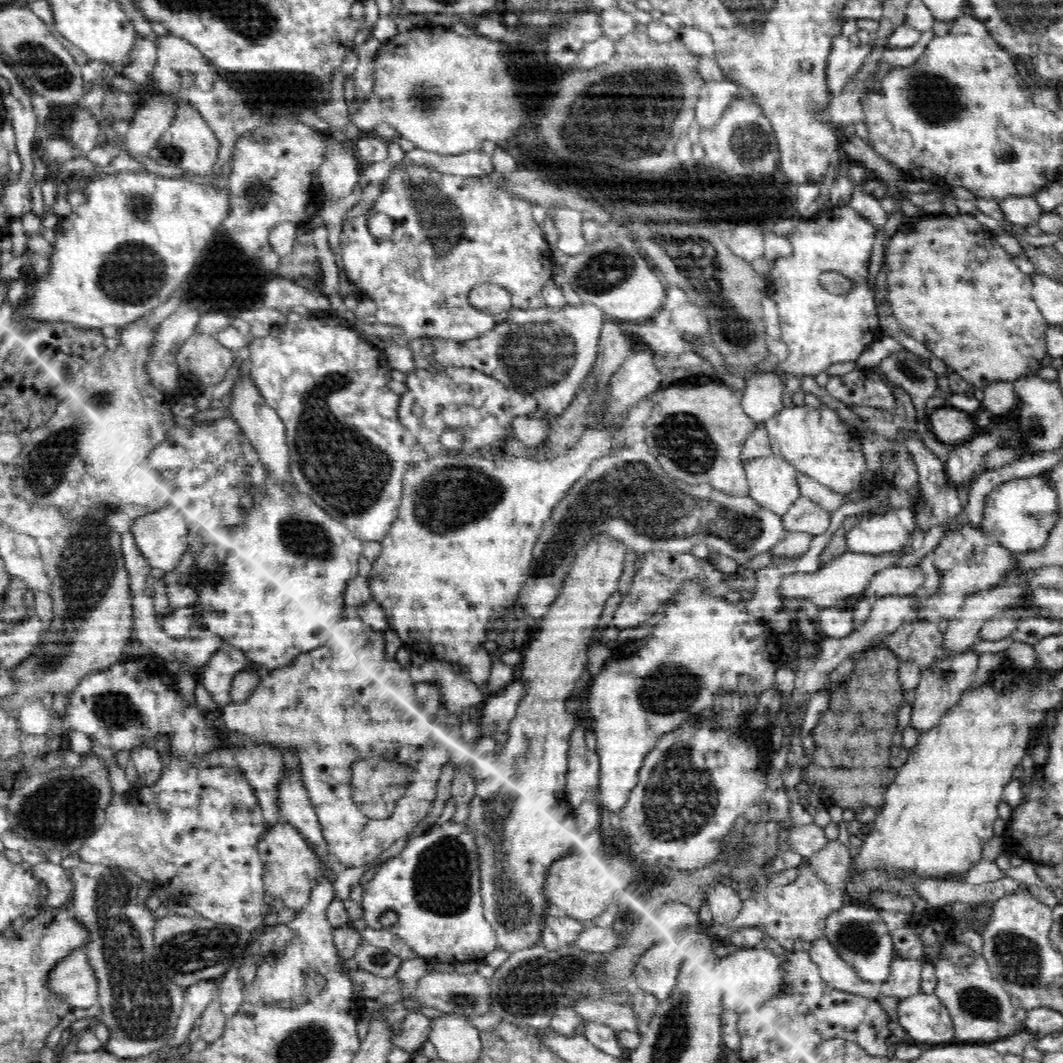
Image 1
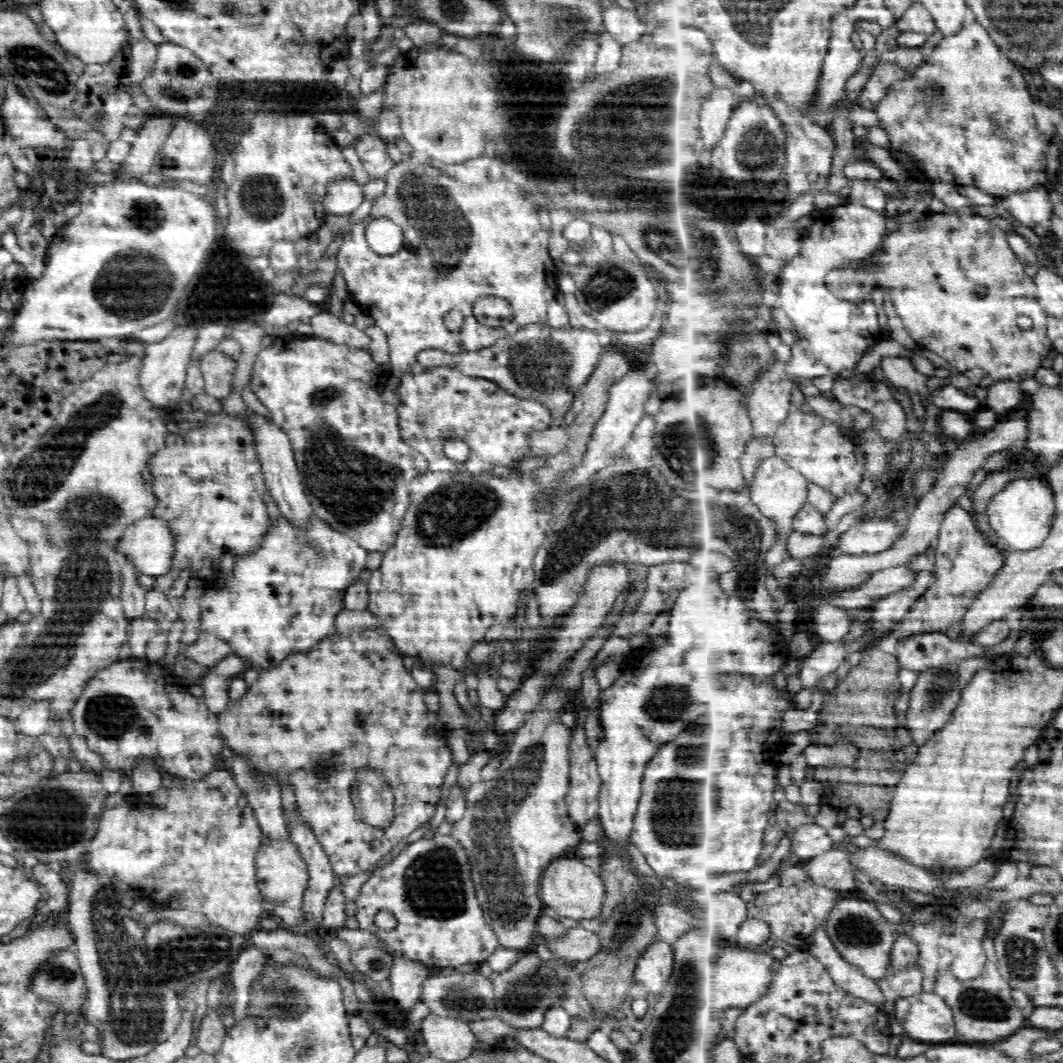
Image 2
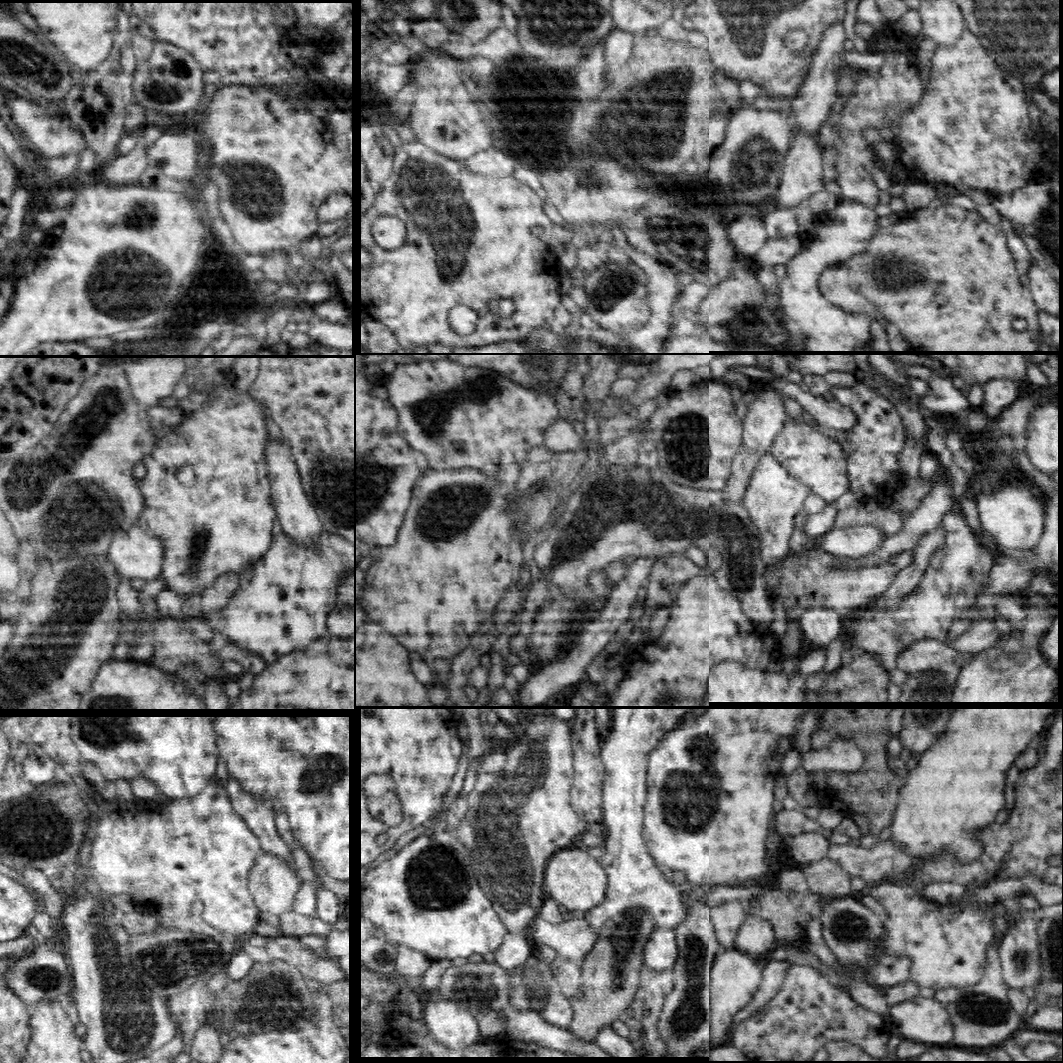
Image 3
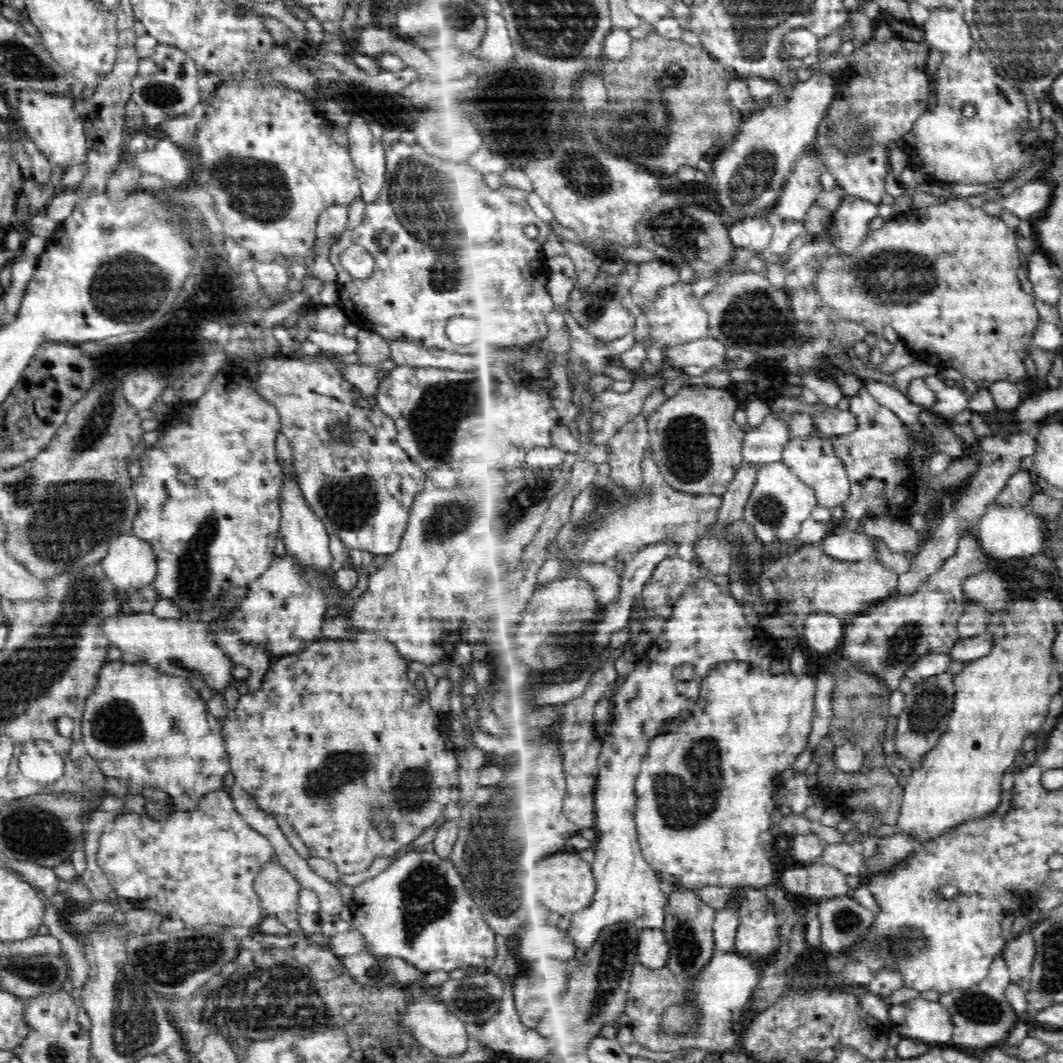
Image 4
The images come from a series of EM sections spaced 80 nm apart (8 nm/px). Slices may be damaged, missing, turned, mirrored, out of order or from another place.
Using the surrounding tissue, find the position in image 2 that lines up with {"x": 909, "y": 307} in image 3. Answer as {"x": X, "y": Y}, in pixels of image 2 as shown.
{"x": 914, "y": 306}

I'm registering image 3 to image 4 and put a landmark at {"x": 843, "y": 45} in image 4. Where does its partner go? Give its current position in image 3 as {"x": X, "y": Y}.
{"x": 838, "y": 45}

